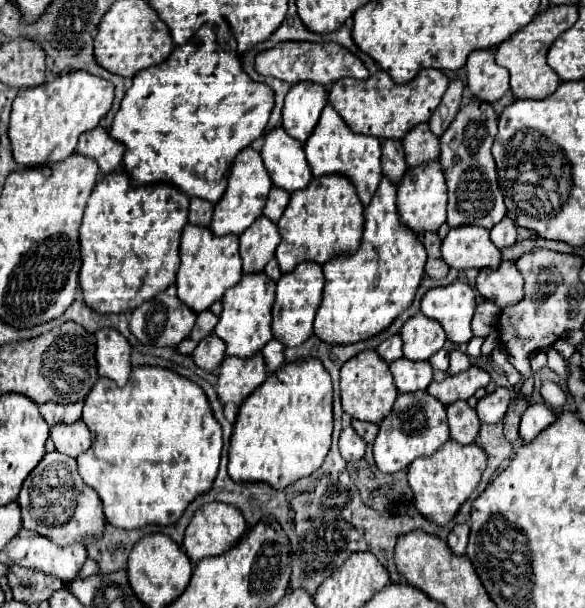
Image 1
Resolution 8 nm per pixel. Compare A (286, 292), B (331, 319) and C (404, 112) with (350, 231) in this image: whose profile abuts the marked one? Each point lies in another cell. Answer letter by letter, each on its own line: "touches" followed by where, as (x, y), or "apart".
A: touches (300, 263)
B: touches (359, 244)
C: apart

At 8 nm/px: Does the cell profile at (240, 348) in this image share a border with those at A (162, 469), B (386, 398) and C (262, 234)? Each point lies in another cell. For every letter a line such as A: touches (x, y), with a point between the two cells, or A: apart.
A: apart
B: apart
C: touches (254, 273)

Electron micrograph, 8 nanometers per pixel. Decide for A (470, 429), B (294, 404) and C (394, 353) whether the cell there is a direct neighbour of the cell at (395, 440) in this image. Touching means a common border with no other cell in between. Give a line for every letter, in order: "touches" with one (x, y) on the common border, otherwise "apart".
A: touches (448, 422)
B: apart
C: apart

